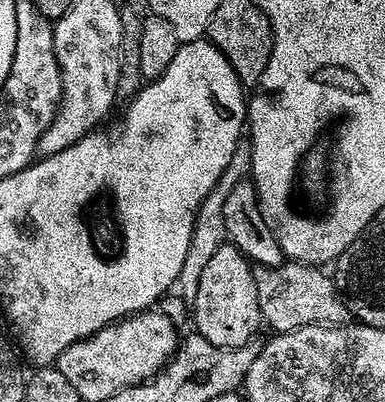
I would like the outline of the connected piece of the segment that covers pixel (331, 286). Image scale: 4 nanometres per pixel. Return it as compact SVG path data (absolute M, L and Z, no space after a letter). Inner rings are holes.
M284 261L276 268L261 268L254 273L255 288L259 296L259 308L261 309L261 321L266 327L270 326L270 331L284 332L286 330L294 330L295 328L303 328L304 326L344 326L350 321L351 315L349 309L343 304L341 293L338 292L336 284L333 283L332 277L328 273L324 274L324 269L316 266L307 266L303 262Z

